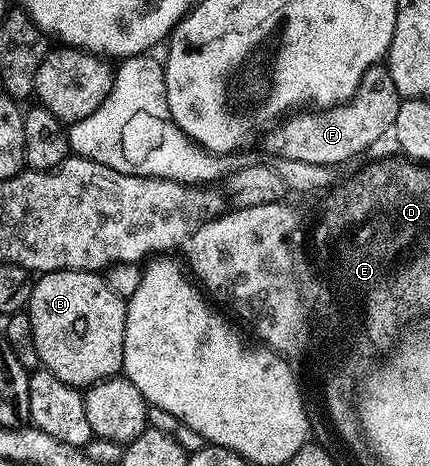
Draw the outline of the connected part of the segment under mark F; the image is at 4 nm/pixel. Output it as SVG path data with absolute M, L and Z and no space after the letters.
M386 66L370 67L363 74L352 99L326 109L307 109L304 115L295 115L292 119L284 118L284 123L276 131L268 133L266 150L282 158L330 168L330 163L343 163L369 150L386 131L388 134L395 126L400 102L399 90L393 85L393 77L387 72Z

